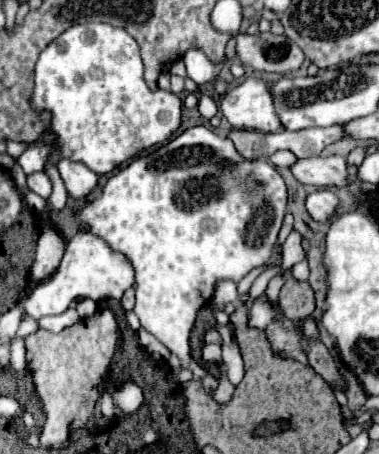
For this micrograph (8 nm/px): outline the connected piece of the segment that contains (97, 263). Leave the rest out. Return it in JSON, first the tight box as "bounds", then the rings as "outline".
{"bounds":[20,232,134,318],"outline":[[[78,232],[66,244],[66,252],[64,252],[60,270],[50,280],[40,282],[32,290],[32,294],[22,298],[20,302],[24,304],[24,310],[28,316],[42,318],[42,316],[66,312],[66,308],[70,306],[70,300],[82,300],[88,296],[100,304],[102,304],[102,300],[108,300],[108,298],[120,300],[122,294],[128,288],[132,288],[132,284],[134,284],[134,270],[122,254],[116,256],[112,250],[108,250],[108,246],[104,246],[104,242],[100,242],[100,238],[96,238],[88,232]]]}

